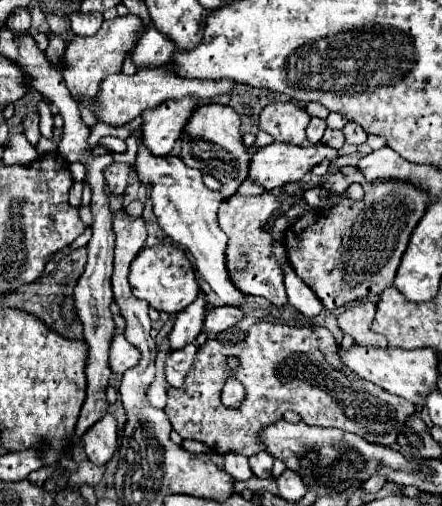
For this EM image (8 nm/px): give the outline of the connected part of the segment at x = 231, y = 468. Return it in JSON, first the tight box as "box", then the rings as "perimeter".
{"box":[225,454,255,480],"perimeter":[[[225,454],[225,472],[233,478],[233,480],[251,480],[255,478],[247,456],[241,454]]]}

